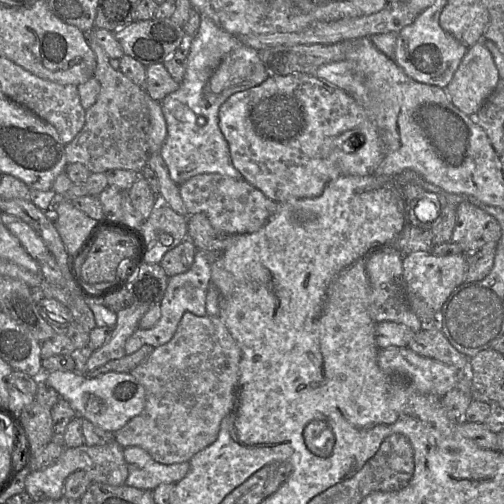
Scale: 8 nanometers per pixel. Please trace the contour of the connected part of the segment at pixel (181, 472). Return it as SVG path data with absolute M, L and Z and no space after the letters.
M154 461L143 468L137 465L128 467L129 475L125 485L153 491L162 483L178 483L182 480L189 472L190 463L187 461L166 465Z

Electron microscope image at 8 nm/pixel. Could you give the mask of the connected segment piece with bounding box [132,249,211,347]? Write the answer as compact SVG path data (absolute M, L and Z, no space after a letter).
M197 249L191 268L174 276L170 276L164 296L160 302L161 316L157 323L148 329L138 327L132 335L142 339L144 344L153 347L167 343L176 332L178 324L186 312L196 316L206 316L206 296L211 282L209 256L206 252Z

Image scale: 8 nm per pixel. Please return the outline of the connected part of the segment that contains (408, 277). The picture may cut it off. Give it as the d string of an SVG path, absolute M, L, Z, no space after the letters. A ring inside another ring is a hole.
M408 253L403 256L403 277L406 290L422 298L435 312L439 312L452 291L464 282L468 267L465 253L436 255L434 253Z

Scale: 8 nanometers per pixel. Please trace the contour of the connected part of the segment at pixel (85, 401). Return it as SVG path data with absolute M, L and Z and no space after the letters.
M52 371L43 373L40 378L52 386L60 398L68 401L77 415L109 432L121 429L145 407L144 388L131 373L109 371L97 377L88 377L77 371Z

